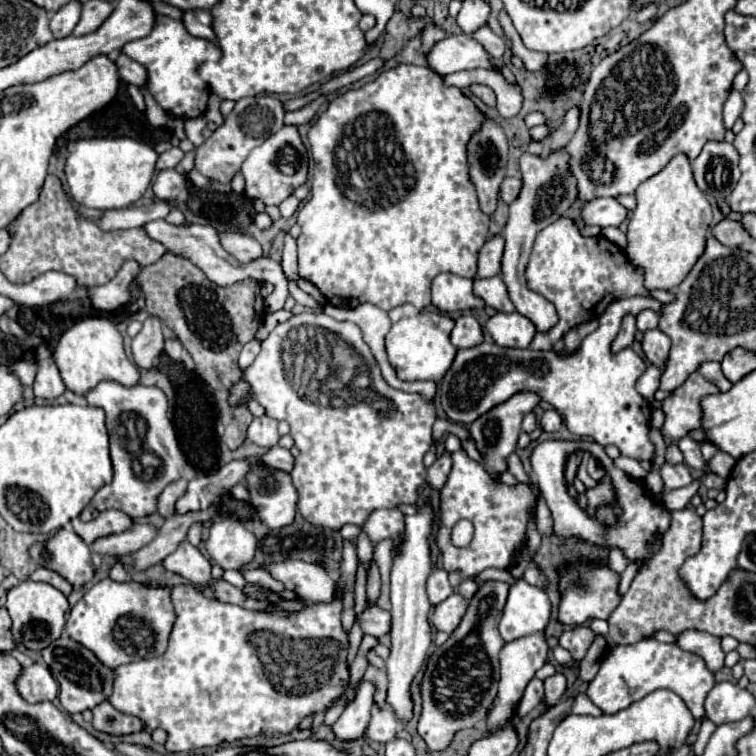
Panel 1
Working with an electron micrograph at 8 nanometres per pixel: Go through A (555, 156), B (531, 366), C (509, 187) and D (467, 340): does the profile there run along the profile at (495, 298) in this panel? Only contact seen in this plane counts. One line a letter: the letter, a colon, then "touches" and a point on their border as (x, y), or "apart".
A: touches (507, 292)
B: apart
C: apart
D: apart

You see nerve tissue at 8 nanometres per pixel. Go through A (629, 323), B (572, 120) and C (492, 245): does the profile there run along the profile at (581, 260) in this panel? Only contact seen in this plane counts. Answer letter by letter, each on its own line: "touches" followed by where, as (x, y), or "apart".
A: apart
B: apart
C: apart

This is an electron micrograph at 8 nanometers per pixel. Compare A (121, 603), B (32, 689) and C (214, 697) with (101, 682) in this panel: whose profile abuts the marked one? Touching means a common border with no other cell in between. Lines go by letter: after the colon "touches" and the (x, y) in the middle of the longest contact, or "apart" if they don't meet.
A: touches (89, 649)
B: touches (52, 675)
C: touches (113, 684)

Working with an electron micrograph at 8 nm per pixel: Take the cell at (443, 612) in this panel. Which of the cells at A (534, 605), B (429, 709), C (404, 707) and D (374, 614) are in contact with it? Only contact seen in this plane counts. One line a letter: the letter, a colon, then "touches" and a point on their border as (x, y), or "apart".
A: apart
B: touches (461, 619)
C: touches (429, 619)
D: apart

